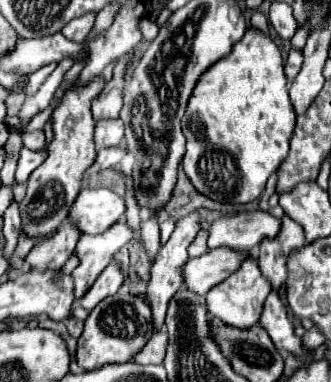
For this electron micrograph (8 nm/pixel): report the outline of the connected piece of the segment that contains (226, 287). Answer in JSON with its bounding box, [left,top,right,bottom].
[207,256,271,328]

